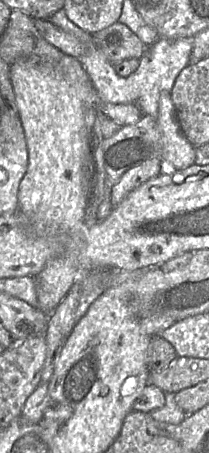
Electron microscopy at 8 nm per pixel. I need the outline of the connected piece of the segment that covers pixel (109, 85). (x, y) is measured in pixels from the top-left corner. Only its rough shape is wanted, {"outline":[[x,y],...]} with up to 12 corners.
{"outline":[[160,38],[119,76],[96,47],[81,63],[105,103],[157,119],[193,38]]}

